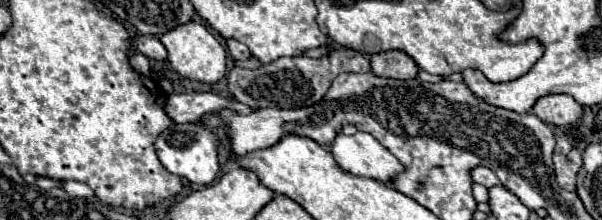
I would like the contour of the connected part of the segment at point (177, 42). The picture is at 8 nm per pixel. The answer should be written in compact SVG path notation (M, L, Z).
M193 20L189 24L177 26L175 30L163 34L159 40L163 42L163 46L169 52L171 68L175 72L179 72L181 76L185 76L189 80L195 80L195 82L203 82L203 84L215 84L215 82L219 82L225 76L227 52L223 48L223 44L199 20Z

